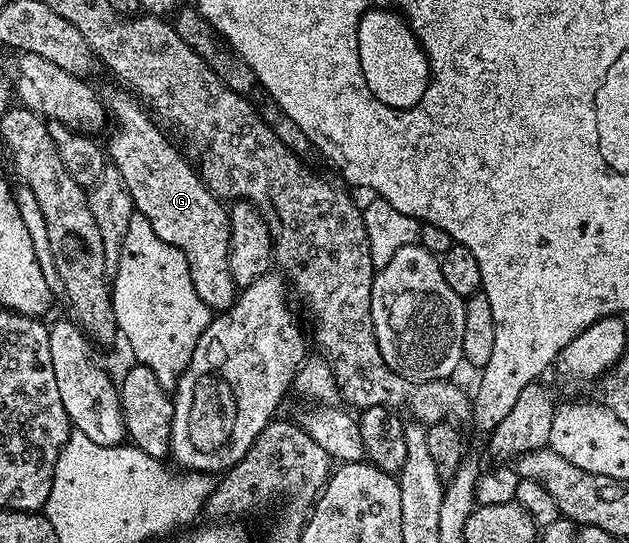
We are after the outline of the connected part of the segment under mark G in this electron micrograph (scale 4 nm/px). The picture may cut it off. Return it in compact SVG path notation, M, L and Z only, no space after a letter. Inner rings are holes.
M119 88L105 96L110 115L119 119L119 129L105 141L106 155L121 174L136 213L147 219L161 242L169 242L185 254L185 262L189 262L189 278L193 278L197 298L201 298L209 309L226 310L235 303L237 295L233 274L229 270L228 209L224 201L214 196L199 179L192 161L186 155L183 157L163 137L148 109L128 91Z

